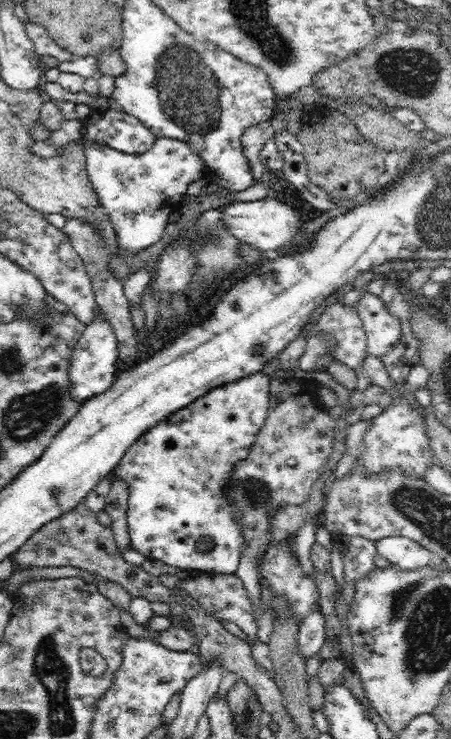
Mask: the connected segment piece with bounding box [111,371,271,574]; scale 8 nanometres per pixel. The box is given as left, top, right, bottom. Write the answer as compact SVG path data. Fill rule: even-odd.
M260 371L256 374L251 374L246 378L241 378L238 381L227 382L226 384L209 390L208 394L197 398L192 404L177 410L175 413L169 414L164 421L158 422L156 426L148 429L128 450L122 457L120 464L116 466L111 477L113 480L124 480L129 486L129 502L127 509L127 527L131 546L134 546L140 554L148 559L162 560L168 566L175 566L182 570L201 570L203 572L216 572L222 574L232 574L238 568L240 558L242 558L242 550L246 546L246 537L244 537L244 530L241 529L240 523L236 521L236 514L238 509L228 503L228 499L224 497L224 490L228 488L228 480L230 475L234 472L234 465L238 461L243 461L251 451L252 445L256 440L259 430L262 428L267 419L269 409L269 382L271 377Z

